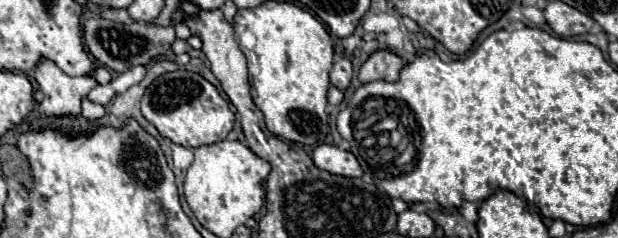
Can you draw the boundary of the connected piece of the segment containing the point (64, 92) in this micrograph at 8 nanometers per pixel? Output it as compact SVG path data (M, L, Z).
M42 57L32 69L32 77L38 81L44 101L40 103L40 113L44 115L80 115L80 99L98 85L94 77L70 77L56 63Z

